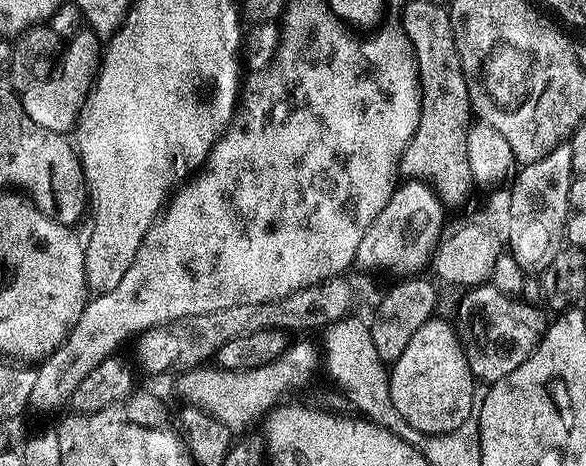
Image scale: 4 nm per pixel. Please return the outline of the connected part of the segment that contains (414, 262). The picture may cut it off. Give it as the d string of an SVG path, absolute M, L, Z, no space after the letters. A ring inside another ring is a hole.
M405 180L394 190L391 200L371 220L371 228L359 244L357 262L369 268L409 268L421 272L430 265L433 252L443 236L446 207L433 187L420 180Z

